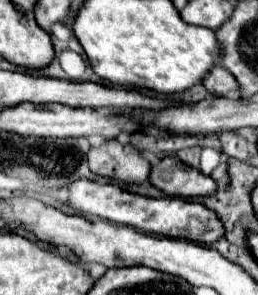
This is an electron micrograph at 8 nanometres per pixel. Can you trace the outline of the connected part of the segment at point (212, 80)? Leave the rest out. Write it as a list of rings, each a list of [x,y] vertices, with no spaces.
[[[215,67],[215,71],[211,71],[211,75],[207,75],[207,79],[203,79],[203,85],[207,91],[211,93],[217,93],[217,95],[223,95],[229,93],[231,89],[237,89],[237,83],[235,83],[235,77],[223,67]]]

